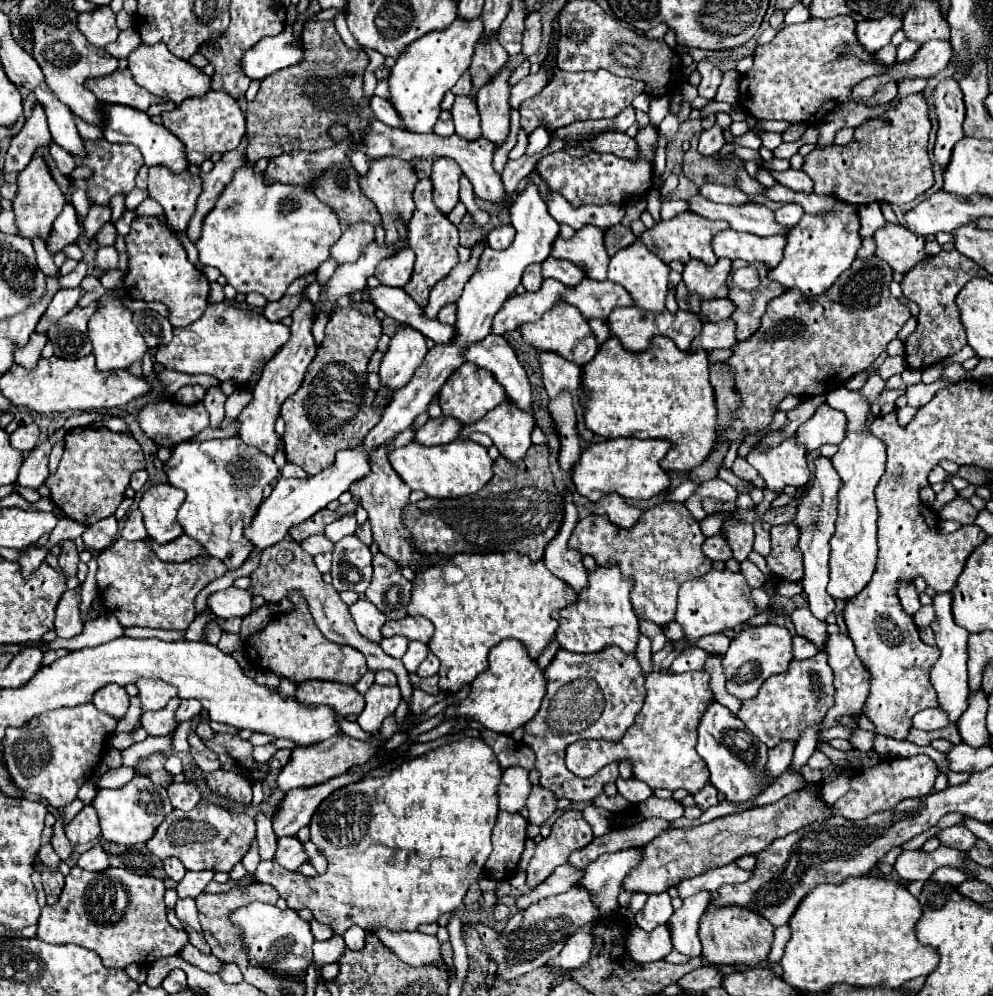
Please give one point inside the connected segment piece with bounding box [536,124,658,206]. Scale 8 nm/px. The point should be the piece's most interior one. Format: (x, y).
(599, 179)

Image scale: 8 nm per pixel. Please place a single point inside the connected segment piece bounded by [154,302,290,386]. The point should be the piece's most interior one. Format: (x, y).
(226, 342)

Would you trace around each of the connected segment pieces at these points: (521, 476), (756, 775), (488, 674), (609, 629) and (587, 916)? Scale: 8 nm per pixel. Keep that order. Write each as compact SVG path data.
M538 444L530 446L522 462L510 464L504 456L494 460L494 478L478 492L466 498L424 498L420 502L408 502L402 510L402 522L410 532L410 542L420 554L442 552L446 558L452 558L458 552L508 552L516 550L530 556L530 560L540 560L546 544L554 538L562 524L564 516L564 498L558 494L552 474L548 468L548 446Z
M718 702L710 704L710 708L706 708L706 714L702 716L702 722L698 726L696 752L710 770L712 786L722 792L732 804L752 802L772 784L766 774L768 748L758 742L750 730L746 730L744 722L740 722L734 714L730 714L726 706L720 706Z
M514 638L502 640L498 646L494 646L494 650L490 650L488 654L488 664L490 664L488 670L478 674L478 678L474 678L474 682L470 684L472 688L470 694L464 700L454 702L452 706L446 708L446 716L448 718L468 716L484 724L484 728L488 730L512 734L516 728L530 722L540 710L540 702L546 694L546 676L538 668L536 660L530 658L524 644L516 642Z
M596 566L596 570L588 570L588 584L578 592L574 606L562 608L554 614L560 624L556 638L562 648L568 652L598 652L614 644L632 654L636 650L640 628L630 602L630 590L632 580L624 578L618 566Z
M578 886L570 888L564 894L542 898L540 902L528 906L522 916L522 924L508 936L504 932L492 932L490 928L476 926L482 944L486 946L486 954L492 962L496 962L496 976L500 980L512 980L520 978L538 966L544 966L548 958L558 954L562 946L566 944L566 938L578 930L578 926L584 926L586 922L592 922L598 916L598 908L586 898L586 890L578 890Z

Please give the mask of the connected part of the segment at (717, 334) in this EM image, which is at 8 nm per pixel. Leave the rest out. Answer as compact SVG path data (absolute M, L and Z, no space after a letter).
M726 318L720 322L708 322L704 324L702 332L692 340L690 352L696 352L698 348L704 348L706 352L716 348L730 348L736 344L734 330L736 330L736 324L732 318Z

